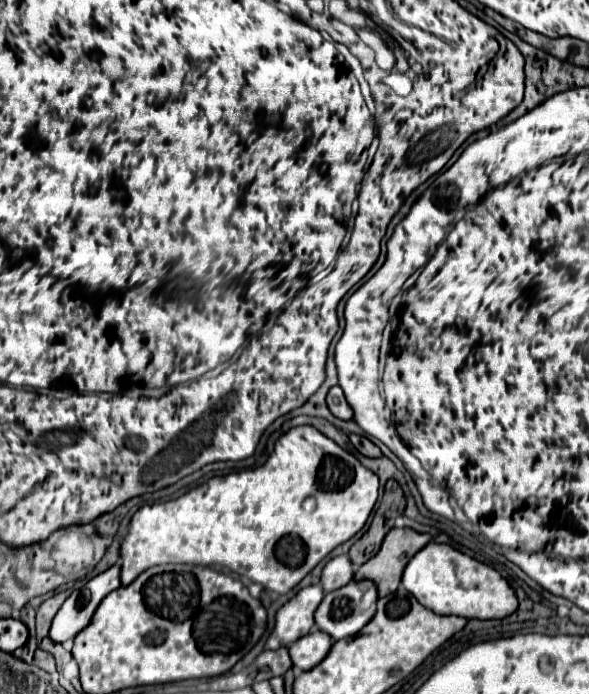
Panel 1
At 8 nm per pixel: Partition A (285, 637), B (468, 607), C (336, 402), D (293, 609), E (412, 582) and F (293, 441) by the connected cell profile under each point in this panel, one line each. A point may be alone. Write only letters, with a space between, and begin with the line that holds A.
A D
B E
C
F

